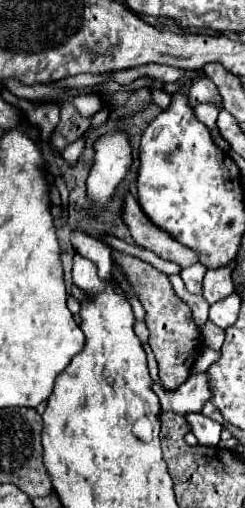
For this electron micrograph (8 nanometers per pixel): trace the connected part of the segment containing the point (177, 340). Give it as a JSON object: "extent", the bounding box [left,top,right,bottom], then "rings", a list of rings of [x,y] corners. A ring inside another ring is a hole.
{"extent":[111,251,201,391],"rings":[[[113,251],[111,257],[119,265],[119,269],[123,271],[127,283],[133,287],[133,291],[137,293],[137,297],[145,309],[145,323],[149,329],[149,345],[157,357],[163,357],[163,359],[157,359],[159,379],[167,391],[175,391],[181,383],[185,383],[189,379],[191,367],[193,367],[195,359],[201,355],[201,333],[193,321],[191,309],[187,307],[187,303],[183,303],[175,295],[167,275],[157,271],[151,263],[145,263],[137,257],[125,255],[121,251]]]}

